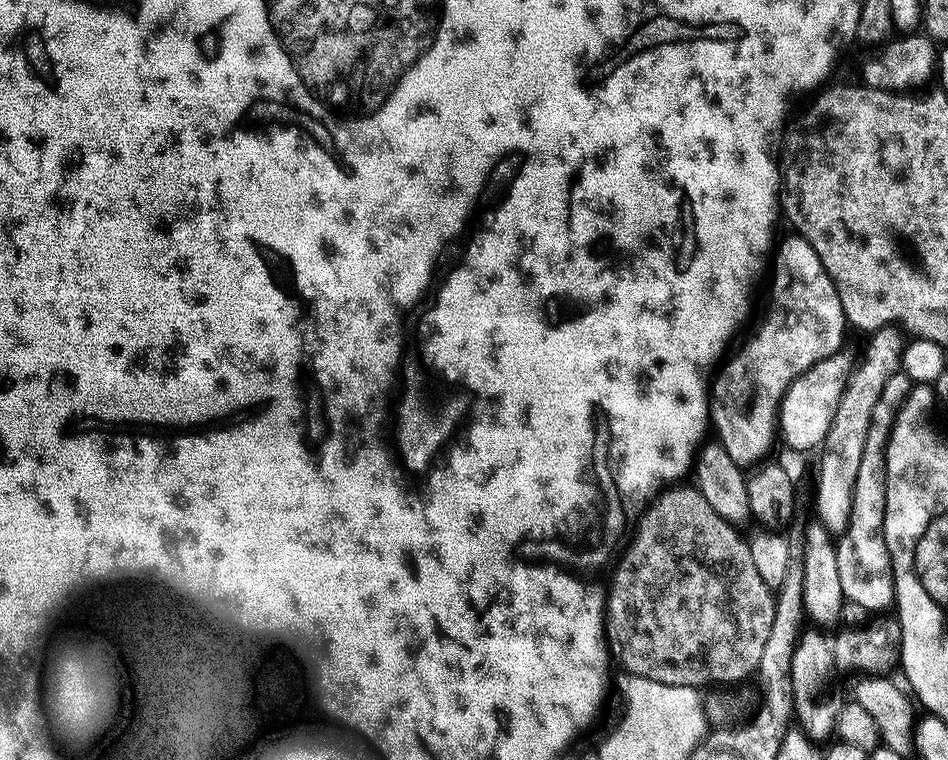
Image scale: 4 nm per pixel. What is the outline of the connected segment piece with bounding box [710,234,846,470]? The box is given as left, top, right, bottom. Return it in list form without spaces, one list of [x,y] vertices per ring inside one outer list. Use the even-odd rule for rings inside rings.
[[[799,234],[791,235],[778,246],[780,257],[776,260],[776,282],[772,288],[773,302],[768,312],[768,321],[761,326],[760,333],[741,350],[736,360],[736,373],[733,376],[718,377],[716,384],[714,380],[710,388],[710,422],[714,428],[720,428],[718,443],[725,448],[731,461],[743,470],[748,470],[751,464],[759,465],[759,460],[771,450],[772,439],[777,439],[780,402],[788,387],[799,380],[807,368],[839,353],[840,343],[844,340],[844,311],[830,274],[826,274],[810,242],[806,242]]]

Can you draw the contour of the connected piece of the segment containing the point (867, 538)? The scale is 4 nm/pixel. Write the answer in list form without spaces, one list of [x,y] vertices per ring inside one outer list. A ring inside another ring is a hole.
[[[901,370],[895,372],[886,381],[882,394],[874,405],[874,414],[870,414],[870,430],[866,434],[866,446],[862,450],[862,463],[858,465],[858,478],[854,482],[854,498],[848,525],[842,535],[835,541],[836,557],[838,558],[838,579],[842,581],[842,594],[845,600],[858,602],[864,606],[870,614],[884,612],[893,607],[896,602],[896,587],[892,577],[892,559],[890,550],[886,550],[886,538],[884,537],[884,515],[886,514],[886,446],[892,433],[892,427],[896,421],[898,410],[912,393],[913,380]]]

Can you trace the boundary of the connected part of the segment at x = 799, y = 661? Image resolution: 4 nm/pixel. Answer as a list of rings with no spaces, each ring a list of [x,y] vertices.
[[[805,631],[796,643],[793,660],[790,662],[787,679],[791,681],[790,703],[794,713],[795,723],[801,732],[812,742],[827,741],[836,731],[836,713],[838,703],[832,693],[832,647],[820,636]]]

